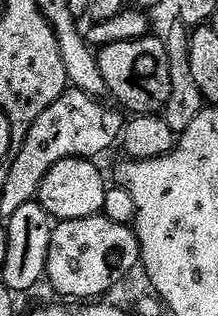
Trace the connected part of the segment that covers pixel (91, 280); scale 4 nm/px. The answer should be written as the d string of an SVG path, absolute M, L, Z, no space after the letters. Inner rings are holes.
M98 215L96 217L88 217L87 219L71 219L70 221L63 221L53 226L53 234L51 235L51 247L49 248L49 254L47 255L47 267L45 268L45 277L47 281L53 284L53 289L61 297L89 297L85 299L101 299L104 293L109 293L133 268L138 268L141 260L141 245L137 241L136 232L130 226L119 225L117 223L111 223L111 219L107 219L104 215Z

